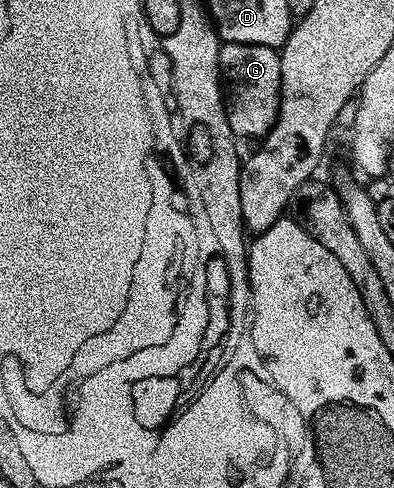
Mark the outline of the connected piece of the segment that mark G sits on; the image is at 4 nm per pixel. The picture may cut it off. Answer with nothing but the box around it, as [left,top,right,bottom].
[221,43,282,138]

